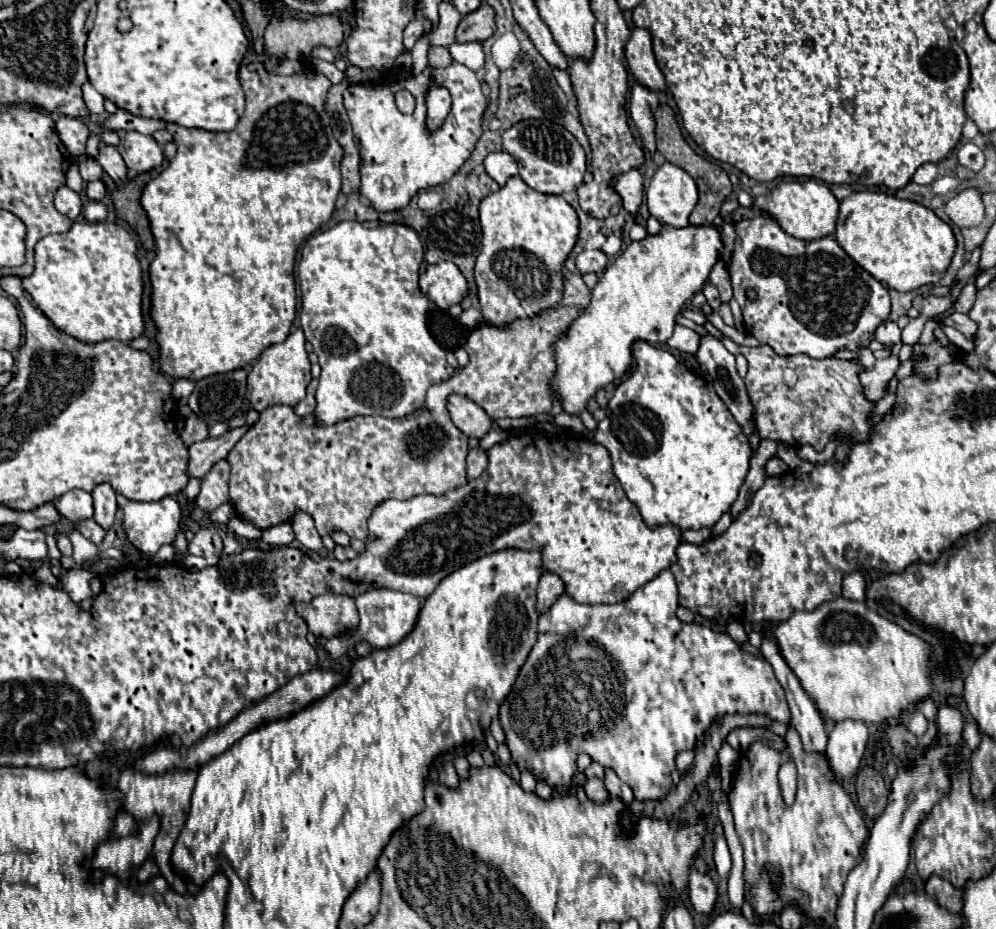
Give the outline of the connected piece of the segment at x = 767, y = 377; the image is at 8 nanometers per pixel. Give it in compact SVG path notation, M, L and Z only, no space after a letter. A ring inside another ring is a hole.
M766 344L756 348L740 346L740 352L748 360L744 384L754 406L760 438L788 446L792 446L792 442L796 446L810 444L822 452L832 438L838 442L866 442L872 436L868 418L876 404L864 396L864 388L858 380L864 366L858 360L842 360L836 356L814 360L806 354L780 356ZM848 386L854 386L856 392L848 394Z

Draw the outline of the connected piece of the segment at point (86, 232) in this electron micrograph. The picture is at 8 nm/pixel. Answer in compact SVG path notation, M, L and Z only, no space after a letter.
M74 222L68 232L44 236L36 244L36 270L22 278L22 288L30 292L34 306L42 310L56 328L82 342L102 342L110 338L128 342L144 332L142 270L136 258L136 242L120 224Z

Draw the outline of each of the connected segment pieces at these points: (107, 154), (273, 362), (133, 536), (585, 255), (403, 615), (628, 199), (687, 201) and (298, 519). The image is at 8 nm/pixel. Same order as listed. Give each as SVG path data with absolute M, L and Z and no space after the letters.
M100 144L98 162L100 162L100 166L104 168L104 172L106 172L114 182L126 180L126 164L124 164L120 152L118 152L114 146Z
M294 330L282 344L274 344L266 348L260 358L254 362L248 374L248 392L250 392L250 406L256 412L262 412L274 404L288 404L296 406L306 396L306 386L312 380L310 376L310 360L304 348L306 338L302 330Z
M170 496L158 502L128 500L124 506L124 530L136 548L152 556L162 544L174 542L180 530L180 506Z
M584 250L582 254L578 254L578 260L576 260L576 266L582 274L596 272L600 276L604 272L606 264L608 264L608 258L602 250Z
M370 590L366 594L360 594L356 598L356 606L360 612L360 626L356 630L356 634L348 637L334 637L325 639L316 637L317 647L321 647L328 652L333 658L339 658L351 651L356 643L360 640L366 640L372 648L388 648L398 644L416 624L418 620L418 612L422 608L422 600L414 594L406 594L400 590Z
M629 170L616 182L616 192L622 196L622 206L636 214L642 198L644 198L644 178L639 170Z
M664 162L654 172L646 188L646 202L650 214L670 226L688 226L688 216L698 202L696 182L686 170L672 162Z
M296 510L296 514L290 518L290 524L294 528L294 534L296 534L296 540L312 550L312 552L318 552L322 548L322 538L314 526L314 520L310 514L302 512L302 510Z

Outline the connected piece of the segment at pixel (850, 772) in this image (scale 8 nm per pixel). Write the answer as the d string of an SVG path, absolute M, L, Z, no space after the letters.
M836 722L826 746L826 760L836 780L848 780L856 774L860 758L866 752L868 728L864 722Z

